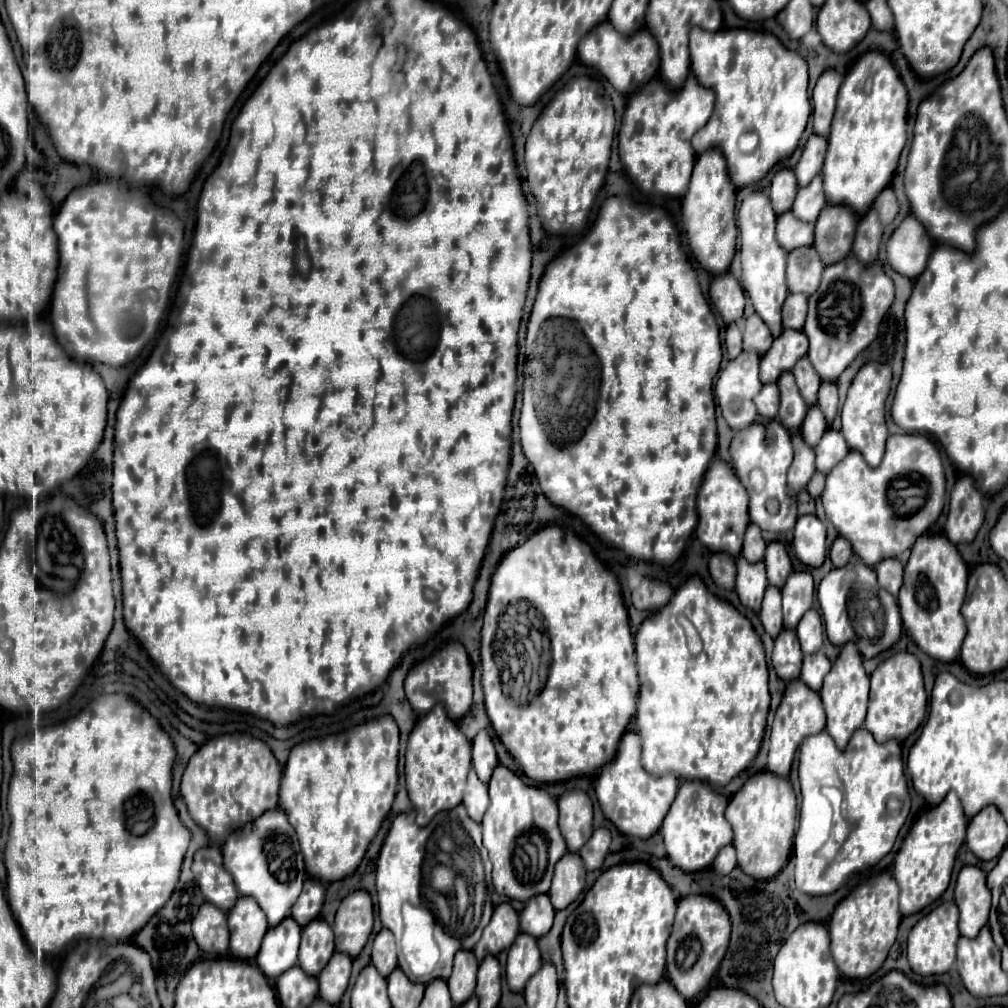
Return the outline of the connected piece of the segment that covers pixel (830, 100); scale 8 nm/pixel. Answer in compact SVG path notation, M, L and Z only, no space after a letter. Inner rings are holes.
M826 69L812 91L814 131L824 137L830 133L830 123L836 109L836 93L838 93L838 87L842 85L842 79L844 77L836 69Z

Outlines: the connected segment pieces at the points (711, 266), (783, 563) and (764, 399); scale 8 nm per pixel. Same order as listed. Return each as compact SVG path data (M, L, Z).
M704 151L704 155L696 157L692 179L688 185L688 193L682 203L682 225L688 235L688 245L694 257L710 275L726 273L734 251L736 251L736 219L734 219L734 203L736 203L736 187L728 179L728 169L724 163L724 155L720 151Z
M780 541L768 543L764 563L766 563L766 571L768 571L768 581L774 587L782 587L786 583L788 573L792 571L792 563L786 553L786 547Z
M766 383L762 387L762 391L754 397L754 403L758 407L758 413L764 419L774 419L778 415L778 407L780 407L780 395L778 395L776 383Z

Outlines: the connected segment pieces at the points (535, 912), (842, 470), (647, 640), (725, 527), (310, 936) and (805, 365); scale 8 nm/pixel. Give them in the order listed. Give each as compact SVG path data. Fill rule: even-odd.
M536 895L536 899L528 899L520 913L520 929L530 933L532 937L542 937L550 931L554 921L554 907L548 895Z
M890 435L880 467L868 467L860 451L850 451L828 475L822 493L826 519L852 543L866 565L910 549L940 515L946 479L940 451L924 435Z
M692 575L686 583L682 583L680 589L674 593L674 597L668 601L666 607L662 607L660 611L652 613L650 617L646 617L642 621L640 629L636 631L636 667L638 667L638 679L640 679L640 695L638 695L638 709L636 709L636 731L642 737L642 765L648 773L652 773L652 775L674 773L680 779L700 779L700 781L708 781L710 785L724 787L740 771L744 771L750 765L750 761L758 755L760 743L762 743L762 737L764 737L764 729L766 729L766 715L768 715L768 707L770 707L768 665L766 665L766 657L764 657L764 645L762 645L760 637L756 635L752 623L734 605L730 605L728 601L712 595L698 575ZM682 619L688 619L694 625L694 629L698 631L700 639L702 639L702 651L698 655L692 655L688 651L686 633L684 633L684 627L680 625Z
M716 457L708 471L704 473L700 491L698 491L698 527L696 527L696 537L700 539L700 543L712 551L722 551L738 557L740 549L742 549L742 539L744 539L744 531L748 527L750 519L748 519L748 493L744 491L744 485L740 483L740 479L736 479L736 473L732 471L732 467L722 461L720 457Z
M314 919L308 927L302 927L302 943L298 965L308 975L318 975L334 953L332 927L324 919Z
M800 357L792 369L794 377L796 377L796 385L800 389L800 395L804 397L804 401L808 405L816 403L816 393L818 393L818 387L822 383L822 379L816 375L816 371L812 371L812 363L808 363L806 357Z

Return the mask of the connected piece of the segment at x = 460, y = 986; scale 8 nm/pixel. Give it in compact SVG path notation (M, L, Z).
M458 951L454 955L454 969L452 975L448 977L448 989L456 1007L474 995L476 969L478 969L478 961L472 955L472 951Z

